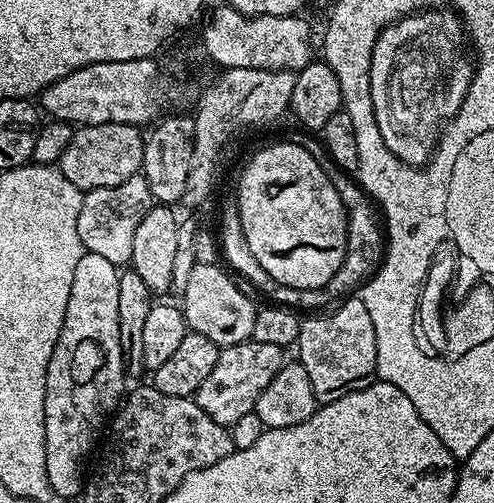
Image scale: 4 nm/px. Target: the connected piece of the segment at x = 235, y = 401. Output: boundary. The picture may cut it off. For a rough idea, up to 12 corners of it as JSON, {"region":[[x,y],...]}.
{"region":[[253,339],[227,345],[195,391],[216,423],[253,414],[284,350]]}

